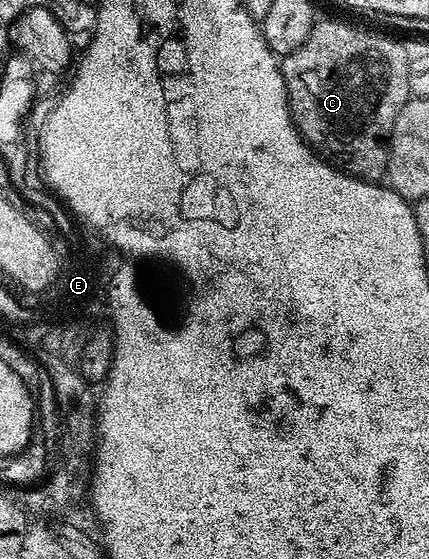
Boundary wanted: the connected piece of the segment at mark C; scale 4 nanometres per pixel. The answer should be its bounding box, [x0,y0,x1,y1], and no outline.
[280,19,410,180]

